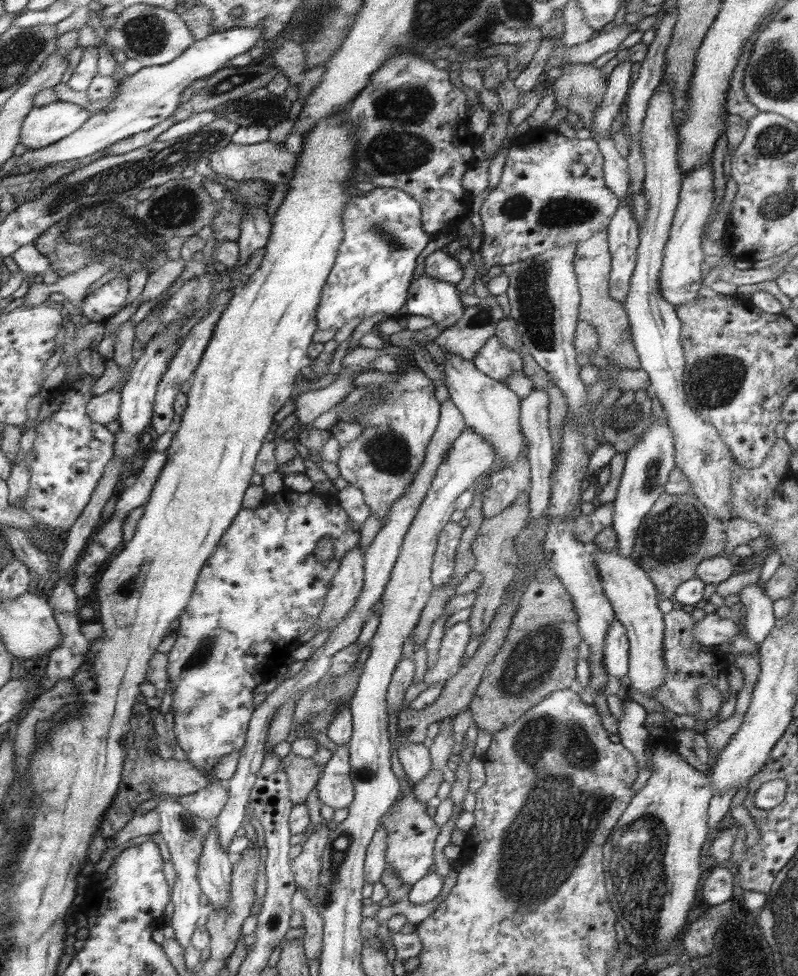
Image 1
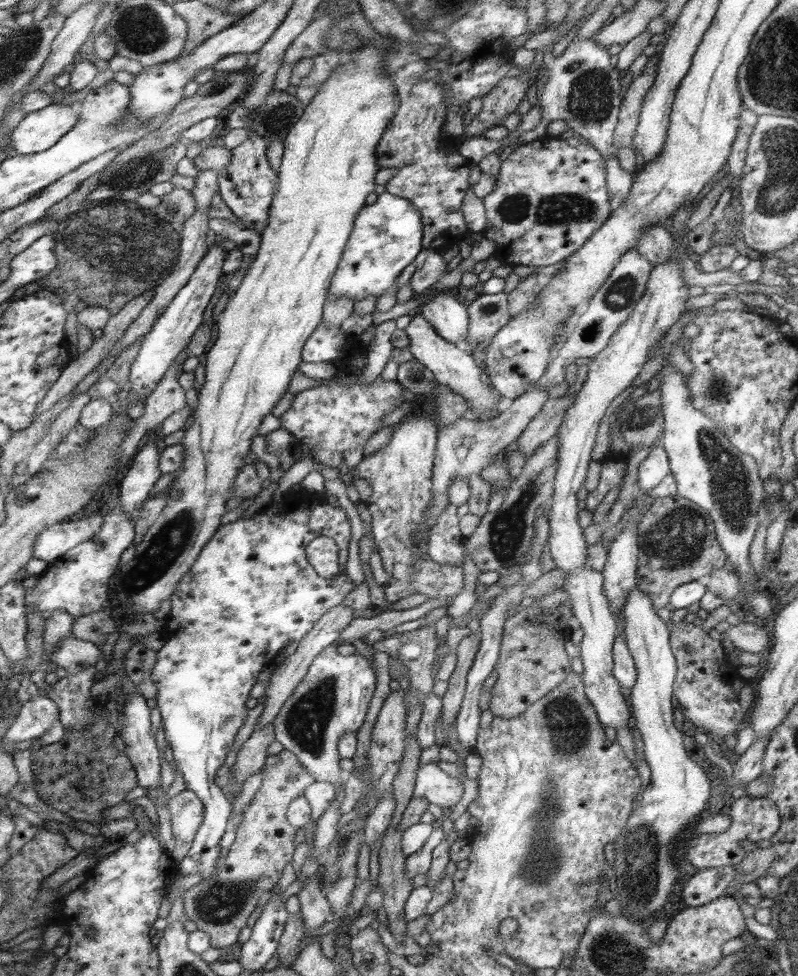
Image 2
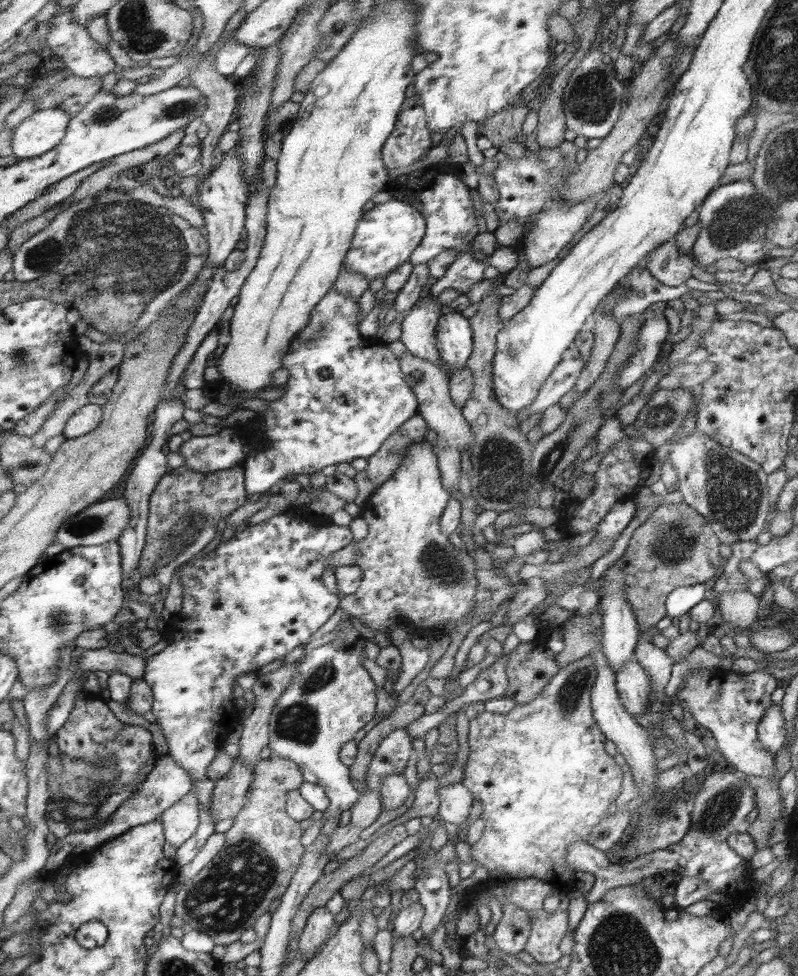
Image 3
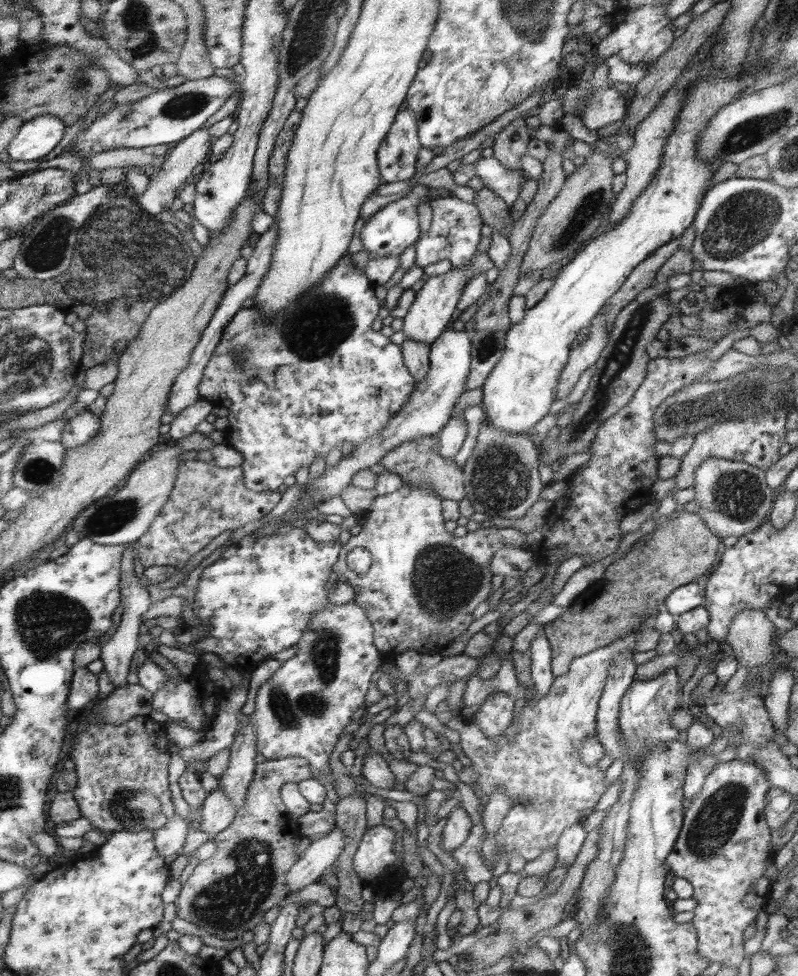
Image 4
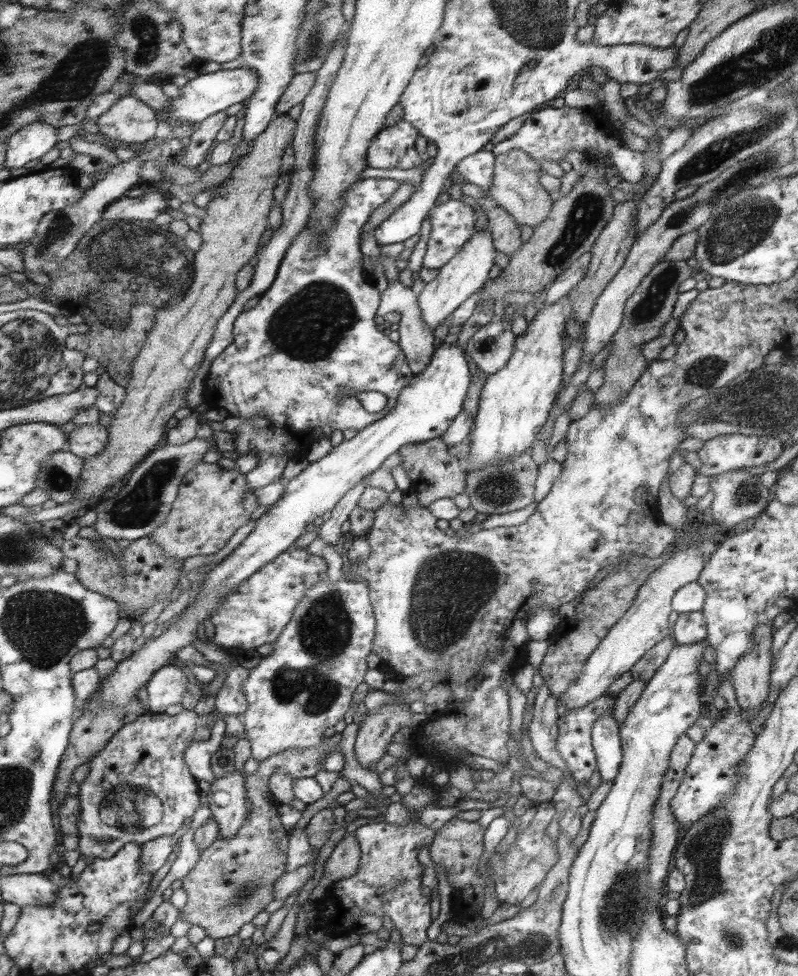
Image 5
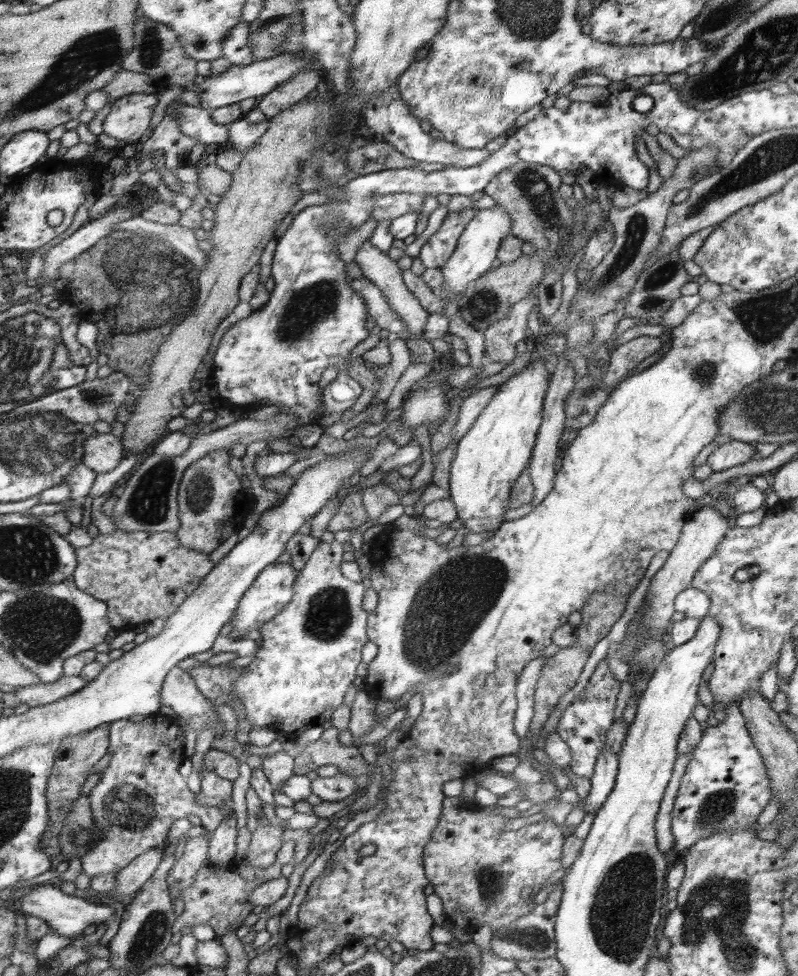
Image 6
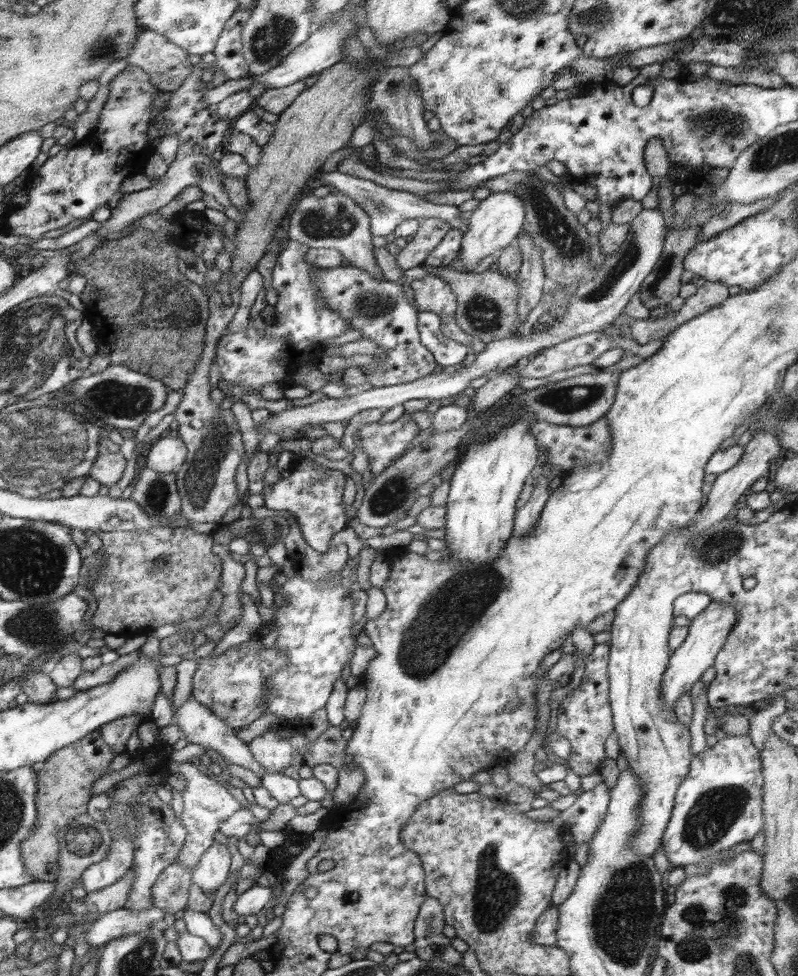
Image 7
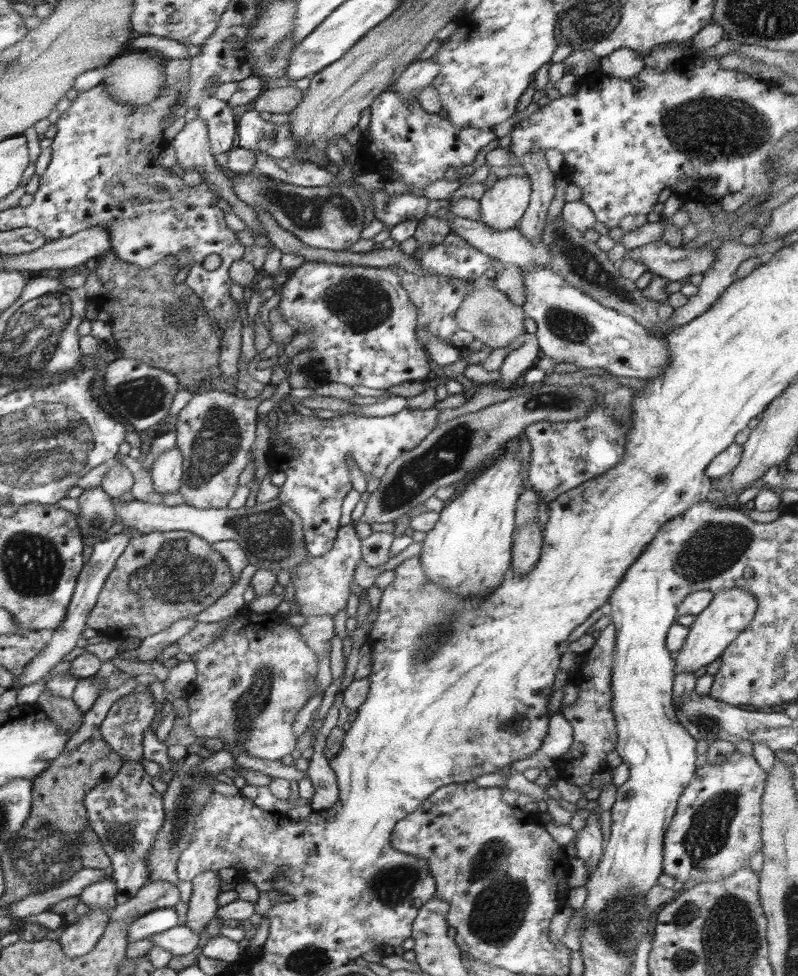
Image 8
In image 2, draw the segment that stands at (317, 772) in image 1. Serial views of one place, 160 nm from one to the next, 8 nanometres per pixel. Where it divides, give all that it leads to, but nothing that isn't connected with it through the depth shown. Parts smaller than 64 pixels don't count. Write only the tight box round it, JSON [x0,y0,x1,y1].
[181,750,316,948]

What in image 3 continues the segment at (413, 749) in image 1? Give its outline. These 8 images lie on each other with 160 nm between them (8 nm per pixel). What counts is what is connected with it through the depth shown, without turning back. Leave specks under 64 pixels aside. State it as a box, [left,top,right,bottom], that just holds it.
[437,782,474,827]

